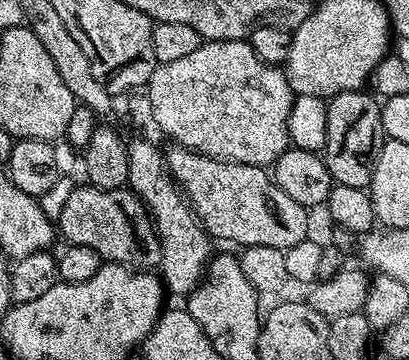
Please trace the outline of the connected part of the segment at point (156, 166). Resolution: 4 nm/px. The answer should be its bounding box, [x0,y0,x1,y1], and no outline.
[128,141,213,294]

